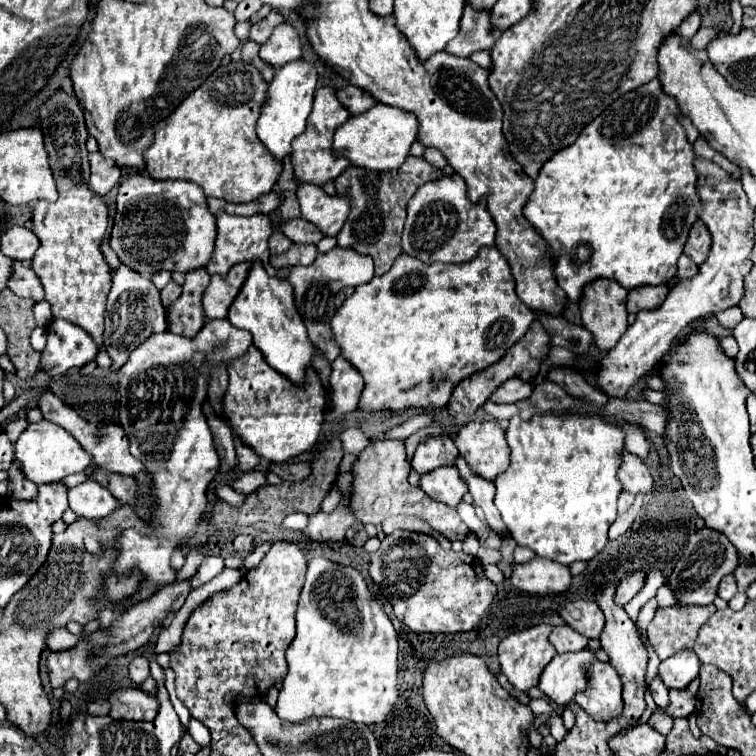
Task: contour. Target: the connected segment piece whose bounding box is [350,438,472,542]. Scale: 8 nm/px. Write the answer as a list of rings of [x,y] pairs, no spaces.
[[[396,438],[396,440],[378,440],[378,442],[368,444],[352,466],[354,492],[352,492],[350,508],[356,514],[356,518],[362,524],[380,526],[380,522],[388,516],[408,514],[408,516],[426,520],[436,532],[440,532],[448,540],[462,542],[468,534],[472,534],[472,530],[462,522],[462,518],[458,516],[458,512],[454,508],[448,508],[446,504],[440,504],[440,502],[428,498],[420,488],[412,488],[408,484],[408,472],[410,472],[410,464],[406,458],[404,440]]]

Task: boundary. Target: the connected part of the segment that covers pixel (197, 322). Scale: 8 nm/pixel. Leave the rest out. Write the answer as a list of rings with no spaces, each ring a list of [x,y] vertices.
[[[196,268],[186,274],[182,296],[168,306],[168,330],[182,336],[194,336],[206,322],[202,310],[202,292],[210,282],[206,268]]]

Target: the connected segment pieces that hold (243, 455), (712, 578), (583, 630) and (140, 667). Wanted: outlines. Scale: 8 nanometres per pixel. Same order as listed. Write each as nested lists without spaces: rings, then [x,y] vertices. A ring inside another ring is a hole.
[[[234,434],[234,444],[236,444],[236,456],[238,456],[238,466],[244,470],[244,472],[252,472],[258,468],[260,464],[260,456],[256,452],[252,452],[252,448],[244,446],[242,440]]]
[[[700,530],[690,536],[690,542],[682,556],[678,558],[672,574],[668,576],[668,586],[676,594],[678,606],[708,606],[714,602],[718,594],[718,582],[722,576],[734,572],[734,568],[740,564],[736,548],[728,542],[726,536],[714,530]]]
[[[576,600],[564,606],[560,616],[572,626],[576,632],[590,640],[598,640],[604,630],[604,614],[600,606],[592,600]]]
[[[136,656],[132,662],[130,662],[130,680],[136,684],[136,686],[140,686],[148,676],[150,676],[150,662],[148,662],[148,658],[144,658],[144,656]]]

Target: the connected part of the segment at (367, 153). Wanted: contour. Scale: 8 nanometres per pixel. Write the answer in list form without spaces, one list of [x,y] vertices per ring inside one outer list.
[[[376,104],[364,114],[356,114],[348,118],[334,134],[334,154],[348,158],[354,166],[368,170],[396,170],[408,158],[410,146],[416,140],[420,130],[420,122],[412,112],[404,112],[402,108],[392,108],[388,104]]]

